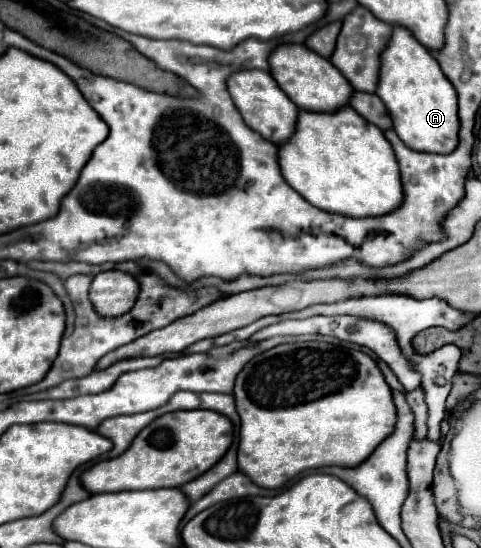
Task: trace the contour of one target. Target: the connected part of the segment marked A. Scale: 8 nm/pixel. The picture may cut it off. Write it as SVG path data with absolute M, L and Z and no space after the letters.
M396 27L384 53L382 53L382 67L380 67L380 83L378 83L378 97L384 101L394 131L398 137L414 151L420 153L438 153L446 155L458 147L458 97L444 77L438 61L430 55L430 51L420 45L408 29Z

